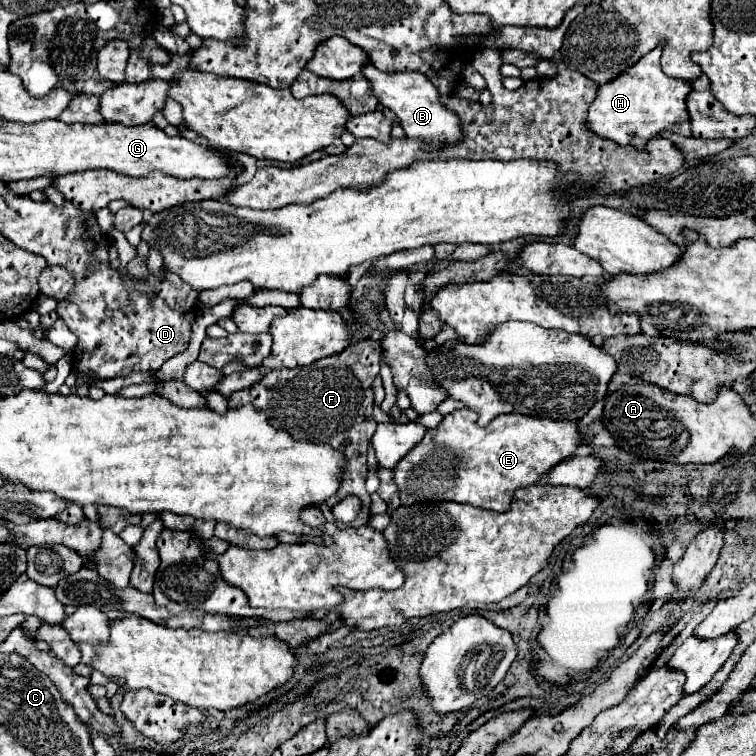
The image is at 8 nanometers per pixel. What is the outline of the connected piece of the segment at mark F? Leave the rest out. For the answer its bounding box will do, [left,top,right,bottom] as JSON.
[228,338,382,526]

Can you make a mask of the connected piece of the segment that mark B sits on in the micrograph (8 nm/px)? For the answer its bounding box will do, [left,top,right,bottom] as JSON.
[362,62,462,148]

